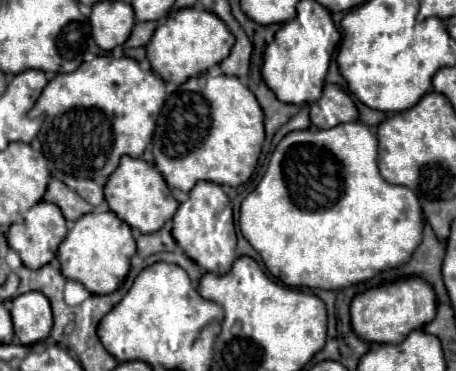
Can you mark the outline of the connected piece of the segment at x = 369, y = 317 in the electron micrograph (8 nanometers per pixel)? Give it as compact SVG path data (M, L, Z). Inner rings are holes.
M420 276L384 282L376 288L368 288L366 292L354 296L350 316L352 328L362 340L380 344L402 344L408 332L424 328L428 322L432 322L432 316L436 316L436 294L432 286Z

